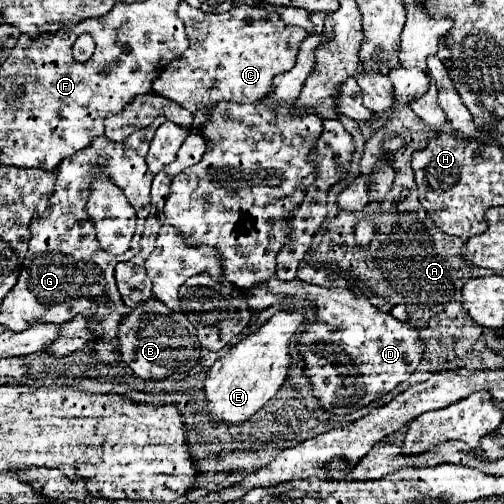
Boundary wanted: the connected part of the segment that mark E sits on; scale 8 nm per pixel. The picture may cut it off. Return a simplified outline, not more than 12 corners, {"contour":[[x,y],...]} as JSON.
{"contour":[[304,310],[276,312],[204,380],[210,422],[250,420],[284,384]]}

